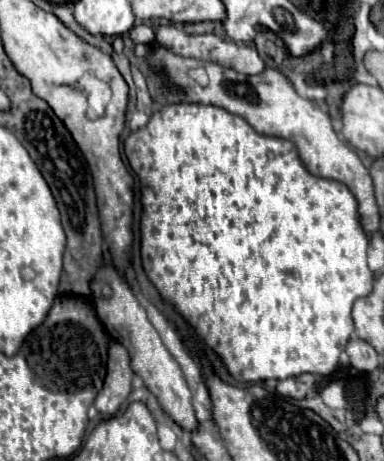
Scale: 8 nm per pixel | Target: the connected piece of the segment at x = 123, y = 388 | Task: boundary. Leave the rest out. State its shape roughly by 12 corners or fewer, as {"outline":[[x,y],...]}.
{"outline":[[111,341],[105,385],[95,409],[115,415],[131,393],[127,349]]}

